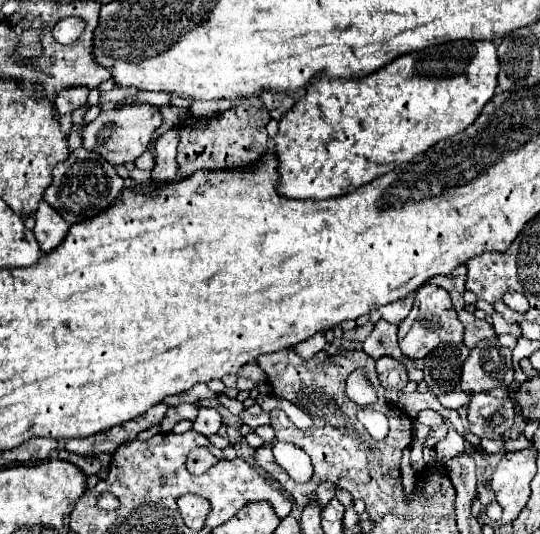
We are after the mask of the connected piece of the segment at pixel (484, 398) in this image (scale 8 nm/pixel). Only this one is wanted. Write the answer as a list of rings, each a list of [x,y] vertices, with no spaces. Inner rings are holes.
[[[486,393],[472,395],[468,405],[470,433],[478,437],[498,439],[510,431],[514,421],[514,401],[512,399],[494,399]]]

